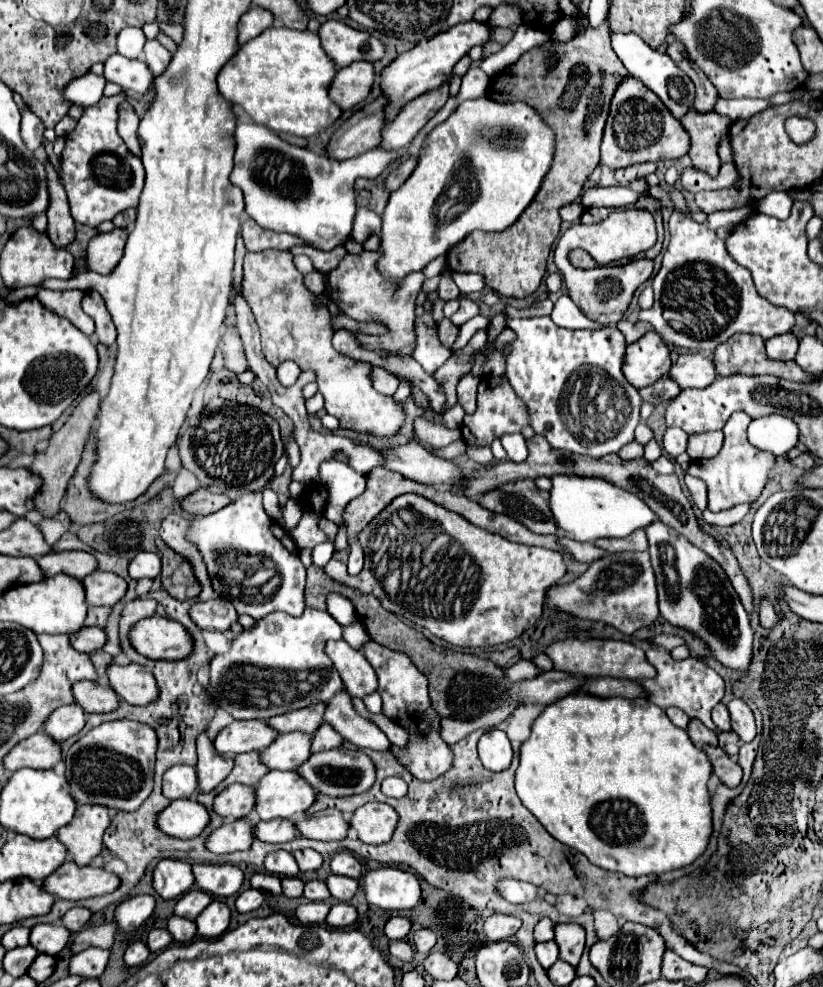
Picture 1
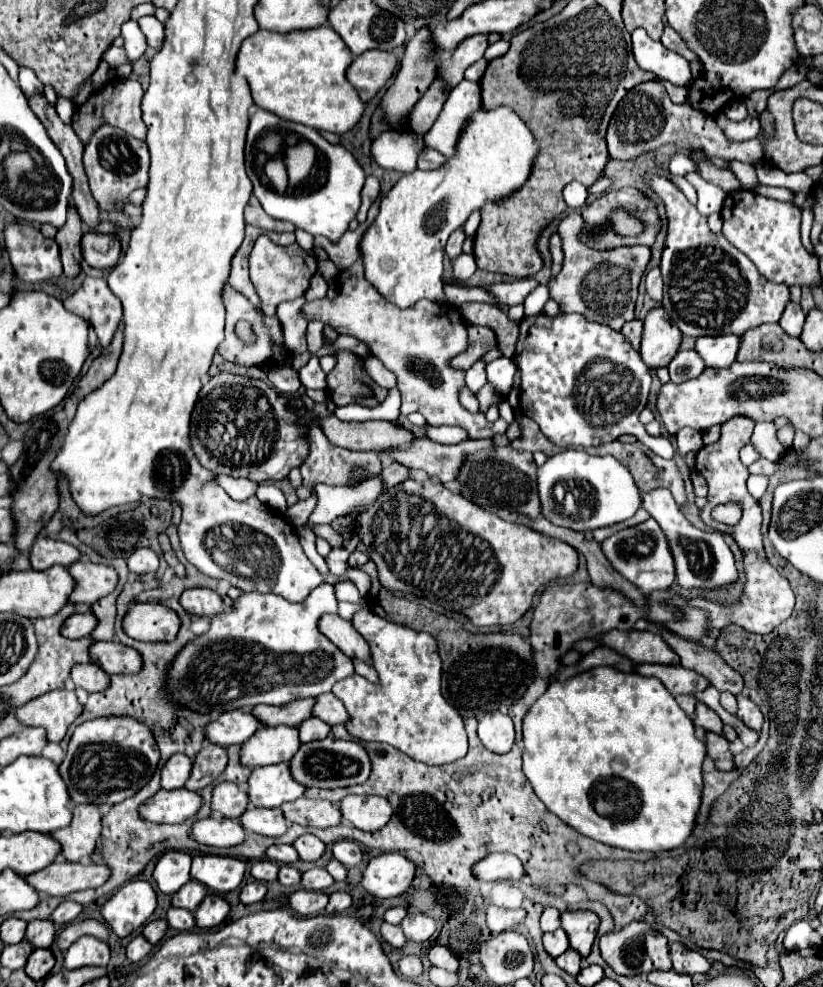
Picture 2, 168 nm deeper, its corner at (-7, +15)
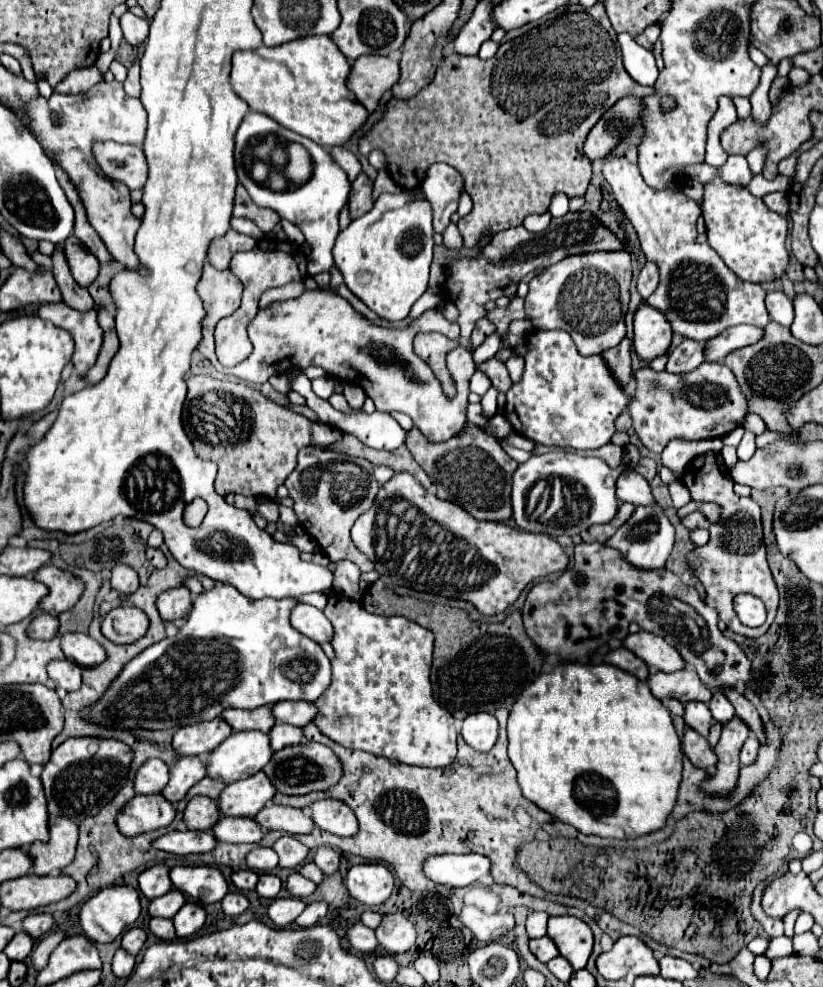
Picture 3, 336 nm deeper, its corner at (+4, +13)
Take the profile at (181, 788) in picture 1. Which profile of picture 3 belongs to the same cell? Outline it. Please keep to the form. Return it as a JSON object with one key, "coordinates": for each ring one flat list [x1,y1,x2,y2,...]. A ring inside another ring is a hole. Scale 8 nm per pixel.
{"coordinates":[[160,759,146,761,134,777,134,793,136,795,152,795,160,793,168,783,168,765]]}

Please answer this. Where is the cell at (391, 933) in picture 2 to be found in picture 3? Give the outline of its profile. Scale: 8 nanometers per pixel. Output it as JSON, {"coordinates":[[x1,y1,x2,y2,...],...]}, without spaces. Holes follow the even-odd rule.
{"coordinates":[[362,923,352,925,352,927,348,929,346,937,348,937,348,943,350,943,356,951,362,951,362,953,370,953,370,951,374,951,374,949,378,947,374,931,368,929,368,927,364,927]]}

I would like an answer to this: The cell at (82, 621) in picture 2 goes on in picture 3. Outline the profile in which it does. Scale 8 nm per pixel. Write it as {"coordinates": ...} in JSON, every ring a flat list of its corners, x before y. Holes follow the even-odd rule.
{"coordinates":[[42,613,30,621,26,633,32,639,52,639,58,633,58,619,50,613]]}

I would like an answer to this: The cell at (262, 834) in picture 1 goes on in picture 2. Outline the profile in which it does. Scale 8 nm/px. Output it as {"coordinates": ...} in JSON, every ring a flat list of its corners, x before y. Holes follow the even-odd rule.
{"coordinates":[[261,807,247,809,247,813,243,813,243,817,239,821,247,831,267,835,267,837,279,837,287,831,287,821,285,821,283,811,279,807,275,807,275,809,261,809]]}

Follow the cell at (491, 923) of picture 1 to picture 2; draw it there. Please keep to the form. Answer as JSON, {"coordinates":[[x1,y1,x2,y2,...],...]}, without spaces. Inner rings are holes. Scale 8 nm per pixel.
{"coordinates":[[497,905,487,907,487,925,491,933,501,933,517,927,525,919,525,909,505,909]]}

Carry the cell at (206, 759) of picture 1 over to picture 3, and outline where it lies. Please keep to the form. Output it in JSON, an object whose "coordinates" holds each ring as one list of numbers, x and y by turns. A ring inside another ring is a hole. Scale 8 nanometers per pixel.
{"coordinates":[[182,757,170,771,170,781,162,789,162,795,170,803,178,803,186,797,188,789,204,779,204,763,198,757]]}

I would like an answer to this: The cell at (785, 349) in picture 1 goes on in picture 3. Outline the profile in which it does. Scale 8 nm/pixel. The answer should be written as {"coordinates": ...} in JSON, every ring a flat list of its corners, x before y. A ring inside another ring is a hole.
{"coordinates":[[772,291,766,295,766,307,768,307,768,313,770,313,770,319,784,325,784,327,790,327,792,325,792,319,794,319,794,307,792,307,792,301,786,297,784,291]]}

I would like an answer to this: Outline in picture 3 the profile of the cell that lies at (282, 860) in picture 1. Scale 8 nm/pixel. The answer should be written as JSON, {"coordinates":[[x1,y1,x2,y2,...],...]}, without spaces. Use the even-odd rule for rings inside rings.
{"coordinates":[[256,847,252,849,252,853,246,855,246,865,252,871,272,871,278,865,278,855,272,849,264,849,264,847]]}

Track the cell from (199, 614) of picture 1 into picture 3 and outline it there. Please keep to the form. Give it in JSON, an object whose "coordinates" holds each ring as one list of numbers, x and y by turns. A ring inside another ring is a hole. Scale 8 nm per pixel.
{"coordinates":[[186,587,168,589,156,599,156,609,162,617,162,621,178,621,184,619,188,613,188,607,192,607,192,593]]}

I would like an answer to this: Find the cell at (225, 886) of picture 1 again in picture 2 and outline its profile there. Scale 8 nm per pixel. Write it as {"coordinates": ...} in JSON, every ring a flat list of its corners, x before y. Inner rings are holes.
{"coordinates":[[197,855,193,857,191,877,215,893,229,893,237,889,245,875,245,863,237,857]]}

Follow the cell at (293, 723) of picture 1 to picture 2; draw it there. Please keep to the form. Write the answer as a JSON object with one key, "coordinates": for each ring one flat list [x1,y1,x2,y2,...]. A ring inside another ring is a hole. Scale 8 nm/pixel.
{"coordinates":[[299,699,291,701,283,707,273,705,257,705,253,707,255,717,259,717,267,725,301,725,313,713,315,699]]}

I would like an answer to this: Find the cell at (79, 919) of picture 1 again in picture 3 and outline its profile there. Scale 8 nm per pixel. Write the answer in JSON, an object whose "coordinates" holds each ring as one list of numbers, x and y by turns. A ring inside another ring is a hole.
{"coordinates":[[34,913,34,915,28,915,22,921,22,931,28,933,34,941,38,941,42,935,46,935,50,931,52,923,54,923,52,915,48,915,48,913]]}

